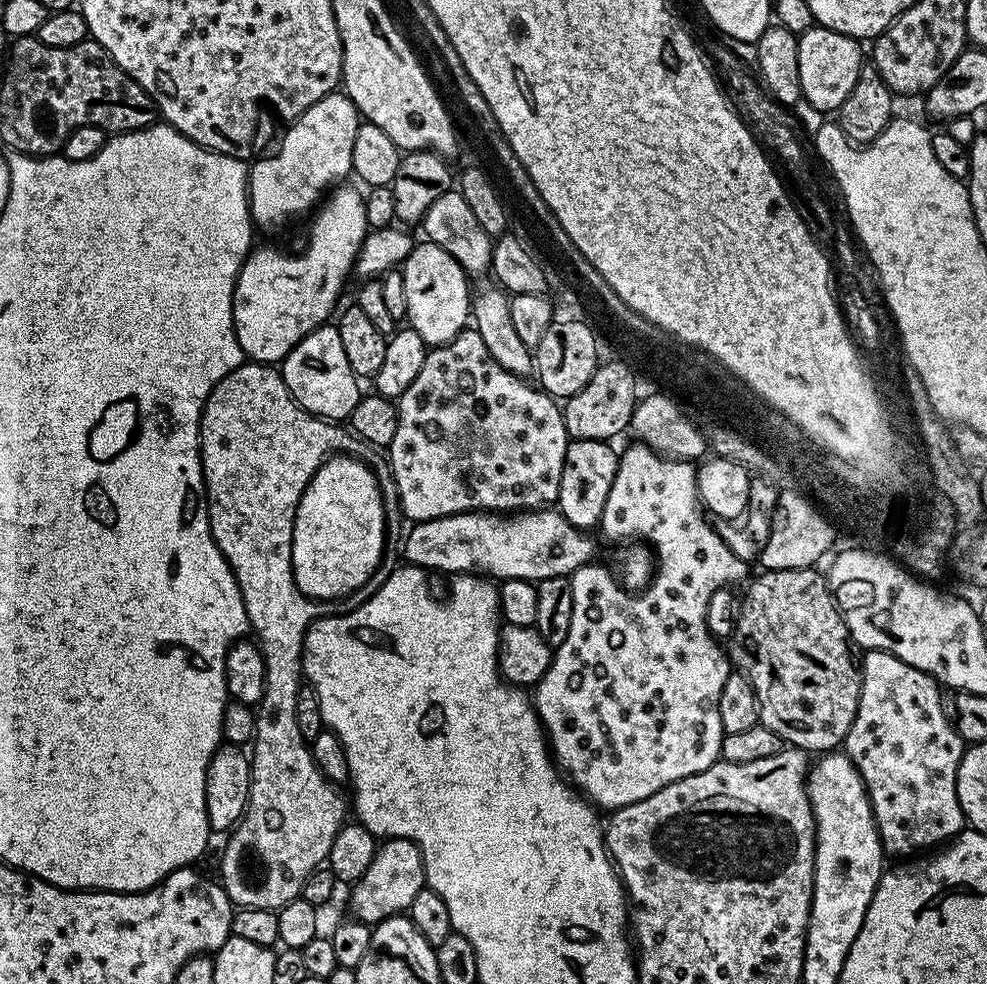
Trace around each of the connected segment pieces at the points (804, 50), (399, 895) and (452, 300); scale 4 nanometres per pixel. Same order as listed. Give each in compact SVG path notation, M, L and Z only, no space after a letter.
M814 26L799 37L798 78L802 78L803 99L820 112L835 113L846 102L854 82L858 82L861 45L846 34L838 34L829 28Z
M384 840L377 847L374 862L362 878L351 885L351 915L361 924L375 926L386 918L407 913L410 902L418 895L418 890L425 888L424 863L418 846L409 840Z
M431 242L417 243L403 262L407 323L429 346L449 344L470 320L470 283L464 268L446 250Z

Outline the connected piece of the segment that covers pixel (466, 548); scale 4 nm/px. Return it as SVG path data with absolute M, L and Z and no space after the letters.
M533 510L515 514L495 512L463 512L450 514L433 520L421 520L411 525L408 537L404 540L404 560L415 568L429 573L483 574L497 581L530 580L539 582L546 578L571 577L582 565L589 563L596 552L596 544L587 531L575 528L559 510Z

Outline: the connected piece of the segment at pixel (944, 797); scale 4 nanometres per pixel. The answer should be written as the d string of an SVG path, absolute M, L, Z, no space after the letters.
M868 650L863 655L864 664L862 660L859 665L858 710L842 748L854 762L858 774L862 774L885 857L912 858L923 853L920 852L923 848L935 849L941 842L951 841L965 831L964 811L958 802L956 771L966 745L957 734L949 713L948 716L944 713L944 704L940 701L942 688L937 681L889 652Z

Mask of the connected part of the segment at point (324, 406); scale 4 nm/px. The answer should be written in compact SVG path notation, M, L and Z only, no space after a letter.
M328 322L296 343L294 350L290 350L290 354L282 362L282 375L292 397L309 414L319 416L321 420L347 421L362 395L361 381L354 370L350 370L342 338L335 326Z

